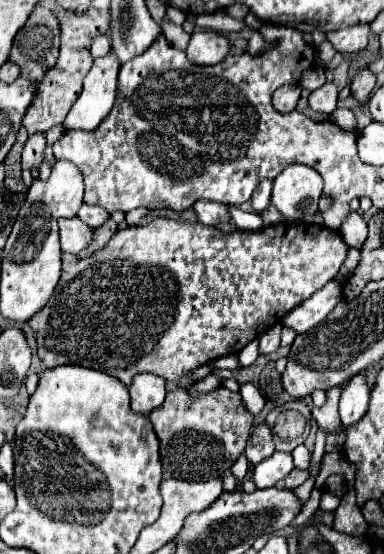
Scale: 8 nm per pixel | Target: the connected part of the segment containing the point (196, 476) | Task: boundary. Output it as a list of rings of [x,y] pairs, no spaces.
[[[176,387],[168,391],[164,405],[150,413],[150,421],[160,441],[162,469],[176,479],[208,481],[226,475],[244,453],[254,415],[244,409],[240,393],[214,389],[202,397],[190,397],[186,387]]]

